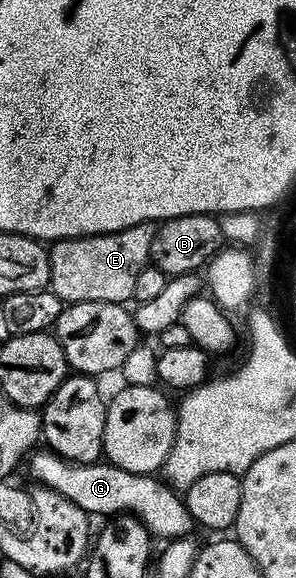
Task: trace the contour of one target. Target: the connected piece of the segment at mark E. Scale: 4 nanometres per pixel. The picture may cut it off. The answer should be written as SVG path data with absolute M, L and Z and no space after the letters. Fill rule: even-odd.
M140 223L139 225L131 225L122 231L115 233L103 233L102 235L84 235L83 237L75 237L74 239L58 239L48 248L49 264L51 265L51 273L49 274L49 287L61 298L62 304L71 304L85 301L105 301L115 302L119 304L128 304L133 299L135 293L135 277L139 277L139 269L150 266L151 245L155 241L155 233L157 232L157 223Z

